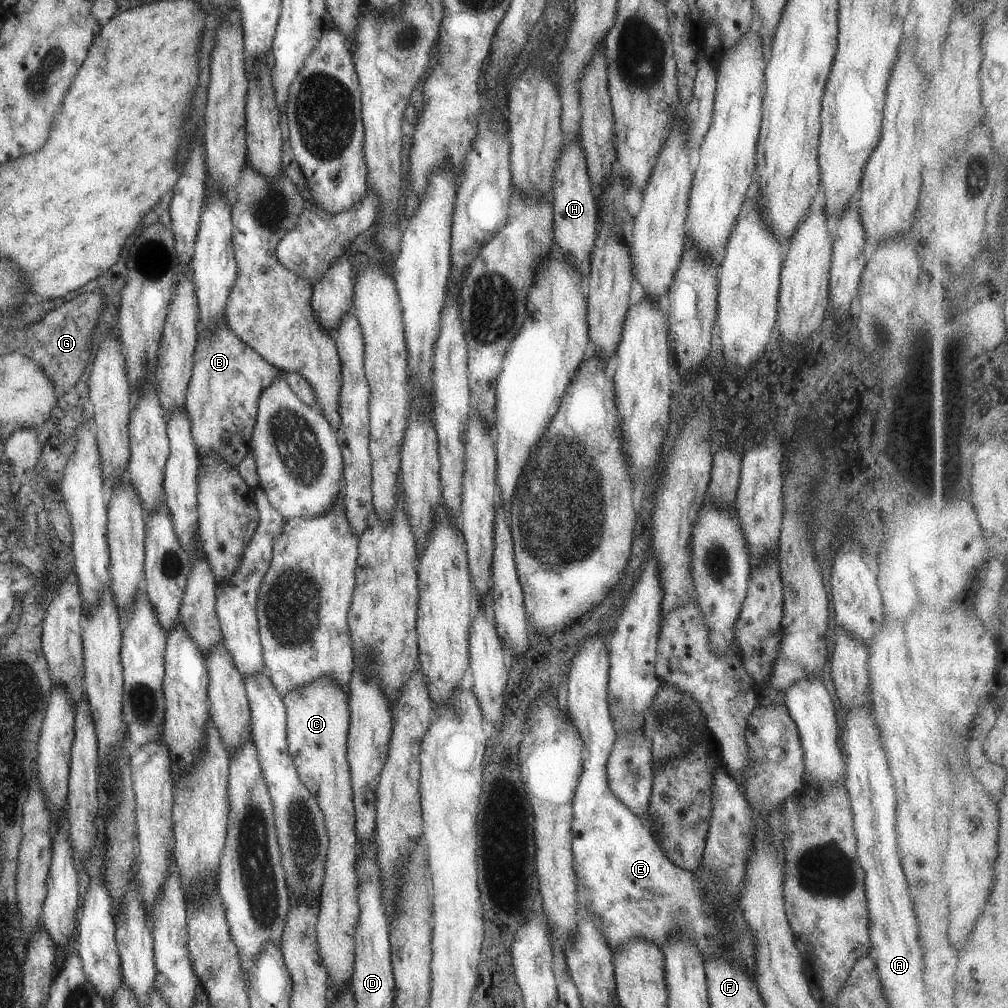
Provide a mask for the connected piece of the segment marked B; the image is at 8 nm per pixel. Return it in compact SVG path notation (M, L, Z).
M224 316L219 318L211 331L199 330L197 333L184 412L190 422L191 438L198 459L216 455L236 468L249 450L259 393L271 384L279 371L248 347L228 327Z

